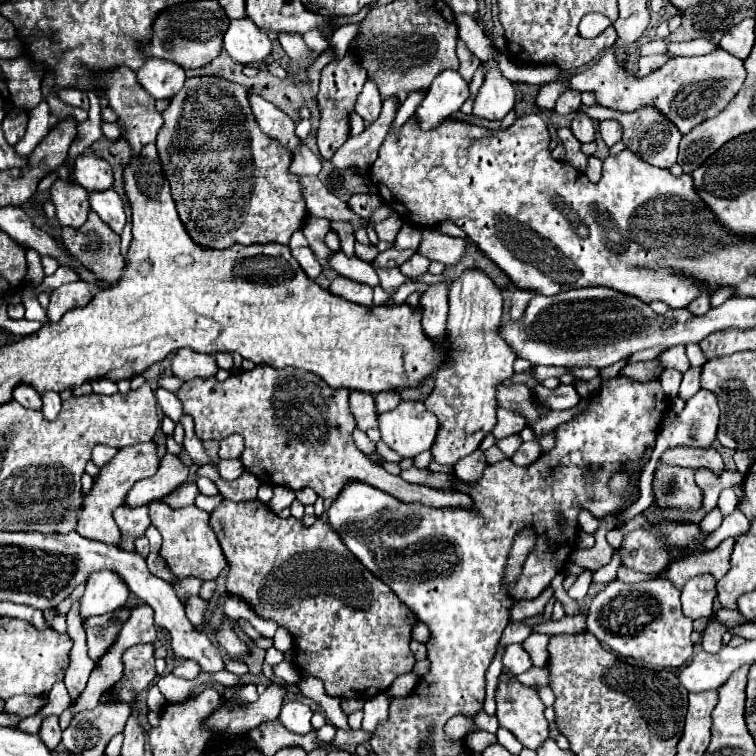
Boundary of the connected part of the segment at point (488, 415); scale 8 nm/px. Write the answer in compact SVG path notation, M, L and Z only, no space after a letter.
M466 270L450 286L448 314L448 356L436 372L436 386L426 398L426 408L436 414L440 428L432 446L432 458L438 464L454 466L466 454L472 454L482 438L496 426L496 384L514 374L514 352L496 332L502 320L502 292L478 270Z

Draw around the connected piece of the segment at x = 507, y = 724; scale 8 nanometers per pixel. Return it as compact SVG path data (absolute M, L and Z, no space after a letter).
M504 672L498 676L498 688L496 688L496 718L500 722L502 728L510 730L526 748L536 750L546 738L548 738L548 720L544 718L544 704L538 696L538 690L528 688L524 684L516 684L516 680L512 680L514 674Z

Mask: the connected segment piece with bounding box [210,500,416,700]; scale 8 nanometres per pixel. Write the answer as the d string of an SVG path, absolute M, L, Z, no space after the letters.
M222 500L214 512L210 512L210 524L212 524L212 530L222 546L222 552L226 556L226 562L230 566L228 570L228 578L226 578L226 592L230 596L238 596L242 598L244 602L250 604L250 608L260 616L260 618L266 618L266 620L272 620L276 622L278 626L286 628L294 640L294 664L296 668L304 674L304 676L314 676L318 680L324 682L324 690L328 696L336 696L336 698L358 698L358 700L366 700L366 698L372 698L376 694L382 694L386 692L386 688L402 674L406 672L412 672L412 666L414 666L414 656L408 648L410 644L410 630L412 626L416 624L416 616L412 614L412 610L408 606L404 606L400 602L400 598L382 582L378 580L370 570L364 570L360 560L346 548L344 542L340 542L340 534L336 530L332 530L332 526L324 520L316 520L312 526L304 526L300 520L296 518L278 518L266 504L262 504L260 500L254 500L254 502L230 502L230 500Z

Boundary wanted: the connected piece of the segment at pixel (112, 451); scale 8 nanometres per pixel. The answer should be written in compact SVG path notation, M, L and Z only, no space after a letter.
M96 446L94 452L92 452L92 462L102 468L102 464L108 464L108 460L112 460L112 456L116 456L116 448L110 448L110 446Z

